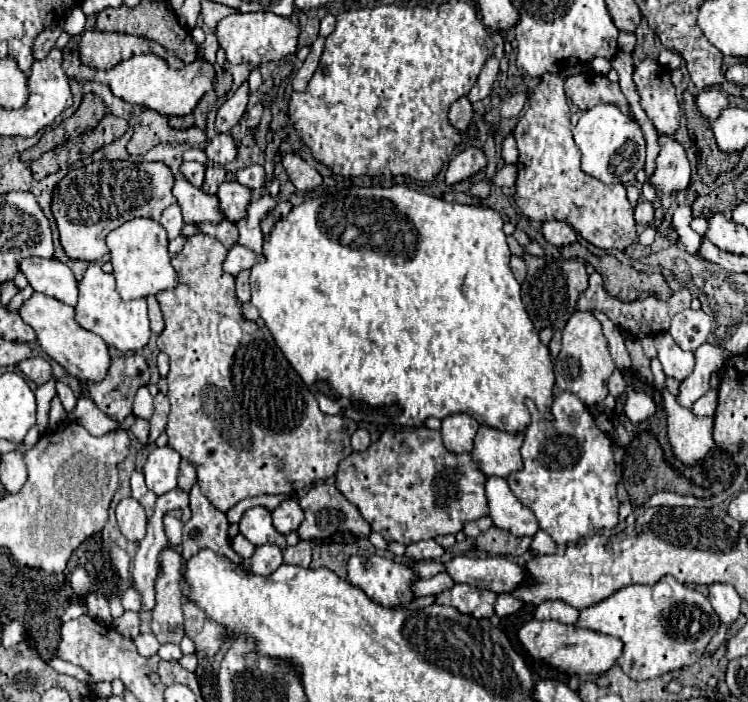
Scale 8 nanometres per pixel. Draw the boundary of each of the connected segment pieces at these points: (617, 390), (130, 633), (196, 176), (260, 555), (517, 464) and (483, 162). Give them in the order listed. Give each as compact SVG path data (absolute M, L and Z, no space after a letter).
M615 370L615 374L609 378L609 394L619 396L625 392L625 380L621 376L621 370Z
M125 612L121 618L113 620L115 630L127 638L135 638L139 634L139 612Z
M183 162L181 164L181 174L185 176L187 182L191 182L195 188L201 188L203 176L205 176L205 166L199 162Z
M275 544L257 546L257 550L255 550L253 558L249 560L249 564L251 564L251 570L255 574L269 576L271 572L275 572L283 564L283 550Z
M481 426L475 436L471 458L485 476L507 478L511 472L523 468L523 460L519 454L521 442L523 434L509 434L489 426Z
M467 146L463 152L459 152L451 158L447 172L445 172L445 182L447 182L447 186L461 182L485 166L487 166L487 158L485 158L483 150L479 150L475 146Z

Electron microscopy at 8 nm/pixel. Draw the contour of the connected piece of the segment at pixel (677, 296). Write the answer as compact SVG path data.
M597 272L591 274L591 278L589 278L589 288L581 294L581 298L579 298L579 302L577 302L577 310L587 310L587 312L599 310L599 312L603 312L617 328L629 330L629 334L635 336L635 338L661 334L663 330L669 328L671 316L675 316L677 312L681 312L681 310L685 310L685 308L689 308L689 306L691 306L691 292L689 292L687 288L681 288L681 290L675 292L669 300L659 300L659 298L649 296L649 298L645 298L645 300L635 300L635 302L625 304L625 302L621 302L621 300L617 300L617 298L613 298L613 296L609 296L609 294L605 292L605 288L603 288L603 278L601 278L601 274L597 274Z

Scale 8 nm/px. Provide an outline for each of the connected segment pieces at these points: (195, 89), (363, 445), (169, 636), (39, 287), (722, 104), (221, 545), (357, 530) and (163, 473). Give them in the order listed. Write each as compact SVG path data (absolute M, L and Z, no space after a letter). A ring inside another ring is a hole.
M141 54L141 56L131 56L129 60L117 64L111 70L105 70L105 72L81 64L75 80L107 84L117 98L131 102L131 104L139 104L149 110L155 110L163 116L187 116L193 112L193 108L197 106L201 96L205 92L213 90L215 70L213 70L213 64L209 64L207 60L195 60L191 64L185 64L181 70L173 70L159 56Z
M359 428L359 430L351 436L351 446L353 446L353 450L357 450L357 452L367 450L369 444L371 444L371 440L369 440L369 432L363 430L363 428Z
M173 548L161 552L161 574L155 580L157 606L153 610L153 634L161 644L179 644L183 632L181 610L181 554Z
M25 258L21 260L21 272L27 276L35 292L43 292L69 306L75 306L79 298L79 282L69 266L53 258Z
M717 88L703 90L703 92L697 96L696 104L699 112L701 112L709 122L713 122L715 118L719 118L719 114L721 114L725 108L731 106L729 100L727 100L727 96L725 96L721 90L717 90Z
M195 484L189 492L189 506L191 506L191 520L183 528L183 558L191 558L201 548L209 548L217 554L231 558L233 562L245 562L241 556L235 554L231 548L227 528L229 522L221 510L217 510L199 490Z
M321 482L321 484L311 486L307 490L307 494L299 502L301 502L301 508L305 512L305 520L301 522L301 526L297 530L297 534L301 536L301 540L321 540L321 538L329 538L329 536L333 536L339 530L351 532L351 534L355 534L359 538L369 538L369 534L371 534L371 526L363 520L363 516L359 514L357 506L351 504L333 484Z
M169 446L155 448L143 466L143 474L145 474L149 490L161 496L177 488L179 462L181 462L181 456L177 450L171 450Z

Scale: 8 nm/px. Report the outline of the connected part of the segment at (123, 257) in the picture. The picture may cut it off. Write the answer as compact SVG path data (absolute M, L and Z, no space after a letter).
M133 218L123 226L115 228L107 236L107 246L111 252L113 276L117 280L117 292L123 300L147 298L157 292L175 288L177 272L171 266L171 256L167 252L167 232L163 226L151 218Z

